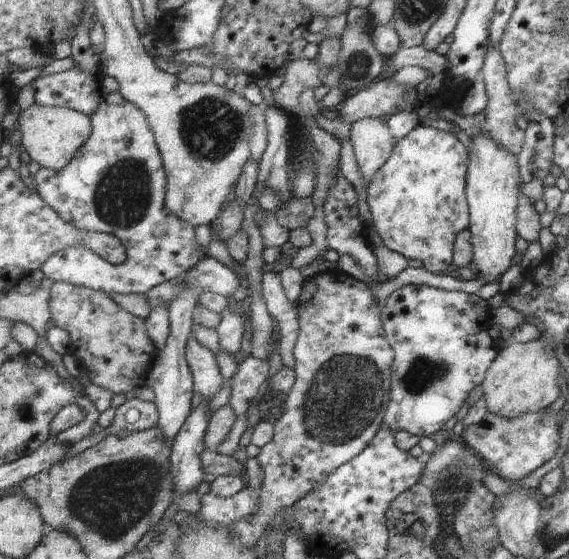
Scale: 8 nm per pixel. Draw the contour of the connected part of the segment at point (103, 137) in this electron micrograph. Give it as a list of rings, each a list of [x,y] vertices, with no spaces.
[[[80,66],[61,73],[42,76],[31,83],[34,89],[35,103],[46,107],[69,107],[81,111],[91,119],[93,134],[89,142],[79,151],[77,158],[61,172],[46,168],[32,176],[35,190],[49,206],[56,210],[65,222],[73,226],[98,226],[103,232],[110,232],[121,240],[125,247],[127,259],[123,264],[114,265],[96,255],[85,245],[77,245],[54,254],[41,269],[43,276],[54,282],[71,283],[80,289],[86,288],[105,294],[143,293],[146,295],[157,285],[175,280],[192,271],[200,262],[203,251],[197,240],[195,227],[178,219],[167,205],[169,180],[165,170],[165,162],[157,148],[153,128],[149,119],[140,107],[117,90],[108,92],[102,86],[104,74],[101,71],[88,72]]]

